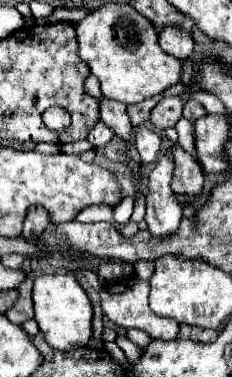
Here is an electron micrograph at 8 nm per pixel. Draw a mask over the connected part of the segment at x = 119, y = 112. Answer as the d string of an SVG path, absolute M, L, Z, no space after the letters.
M104 100L100 102L100 118L106 126L110 126L114 130L114 134L124 140L124 148L126 154L134 160L140 162L138 158L138 150L136 150L136 142L134 142L134 132L132 132L132 124L128 120L126 114L126 104L122 102L114 102L114 100Z

